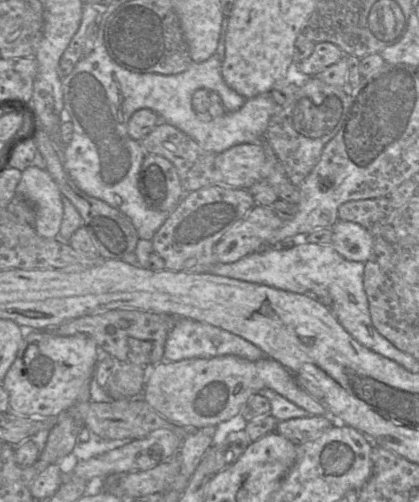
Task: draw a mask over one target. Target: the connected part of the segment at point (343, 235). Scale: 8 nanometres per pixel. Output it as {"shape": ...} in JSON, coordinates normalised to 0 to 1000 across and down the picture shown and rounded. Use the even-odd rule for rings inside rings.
{"shape":[[[807,438],[795,452],[790,488],[826,518],[871,524],[890,496],[893,470],[862,448]]]}

